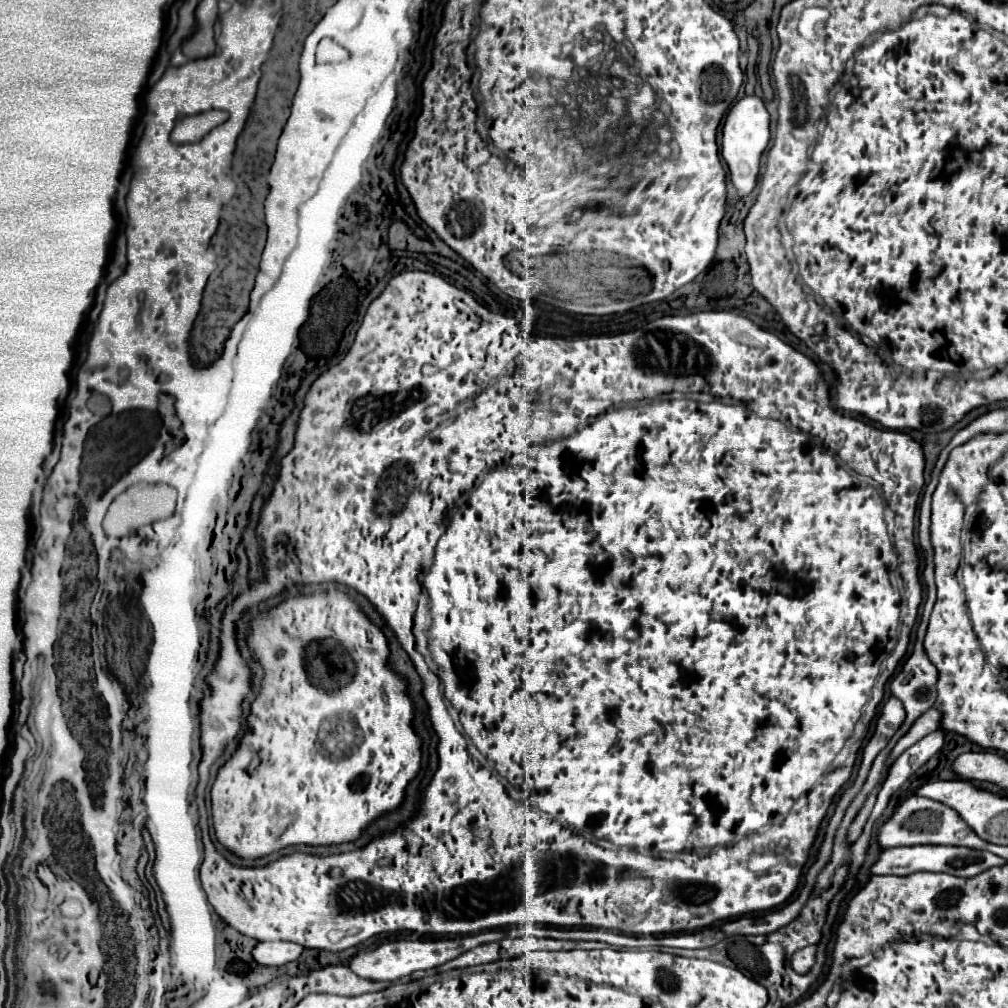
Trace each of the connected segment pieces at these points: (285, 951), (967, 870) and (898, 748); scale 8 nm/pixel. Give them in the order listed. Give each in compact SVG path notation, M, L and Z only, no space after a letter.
M261 942L251 950L251 958L259 966L283 966L287 962L293 962L301 956L299 944L289 942Z
M909 846L909 848L893 848L893 850L883 850L877 860L873 862L873 866L869 868L869 872L873 876L909 876L915 872L945 872L945 874L953 874L953 876L961 876L961 878L969 878L969 876L977 876L993 866L1001 866L1007 860L1001 860L999 856L993 856L989 852L977 852L977 850L969 850L969 848L945 848L945 846Z
M929 708L925 714L921 714L921 716L915 720L915 724L909 728L909 732L907 732L907 734L895 744L895 748L891 750L891 754L889 754L889 766L893 764L895 758L899 758L899 754L901 754L903 750L907 750L907 748L913 746L917 740L921 740L921 736L925 736L925 734L937 730L937 728L939 728L939 720L941 720L941 716L939 716L939 712L935 712L933 708Z

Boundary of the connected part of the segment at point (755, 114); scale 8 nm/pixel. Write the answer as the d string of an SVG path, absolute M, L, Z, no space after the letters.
M743 96L739 98L723 124L723 138L721 138L721 154L723 160L729 166L729 178L733 186L737 188L739 196L747 196L755 186L757 186L757 176L759 176L759 162L761 154L767 148L769 142L769 112L763 106L763 100L759 96Z

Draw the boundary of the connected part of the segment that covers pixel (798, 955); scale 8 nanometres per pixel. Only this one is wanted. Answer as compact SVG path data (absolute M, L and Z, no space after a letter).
M807 946L807 948L801 948L797 950L791 960L789 960L789 966L797 972L797 974L805 974L809 972L809 968L813 966L815 962L815 946Z

